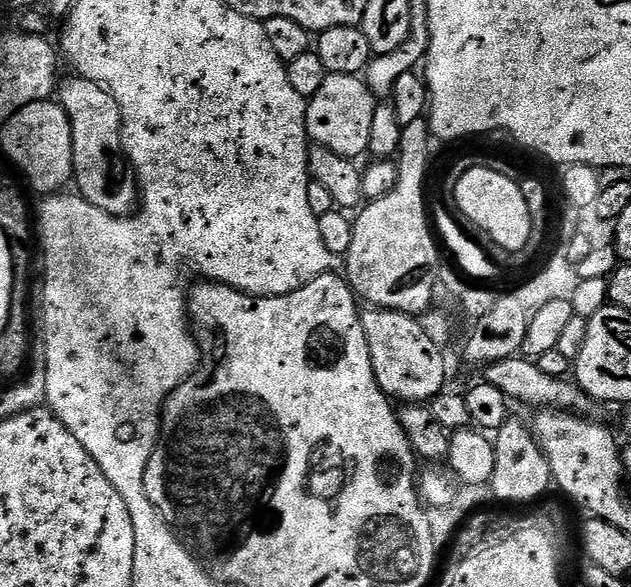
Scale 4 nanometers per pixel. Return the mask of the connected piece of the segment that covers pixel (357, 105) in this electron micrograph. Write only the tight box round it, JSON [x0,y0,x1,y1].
[306,74,377,161]

